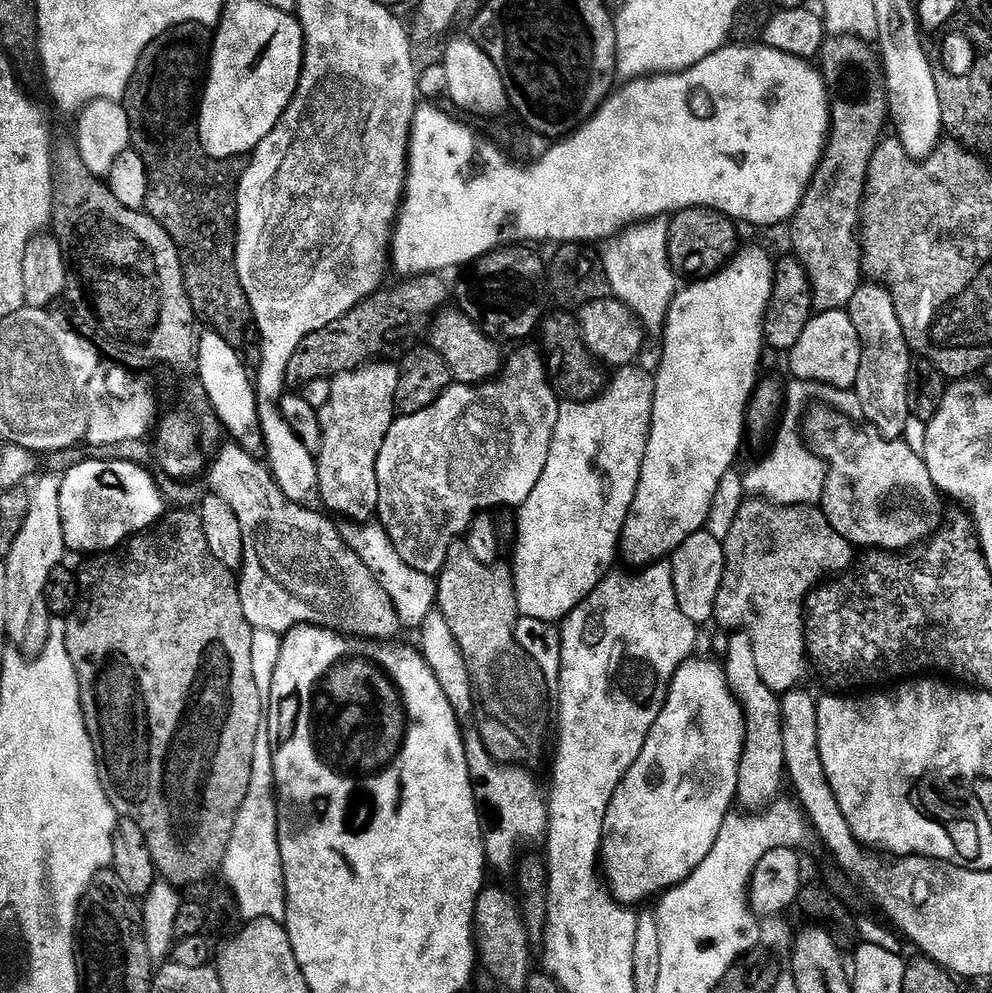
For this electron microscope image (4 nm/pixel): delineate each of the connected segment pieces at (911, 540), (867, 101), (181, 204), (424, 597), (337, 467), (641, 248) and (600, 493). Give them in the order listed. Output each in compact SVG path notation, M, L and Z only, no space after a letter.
M827 406L809 407L802 420L804 443L828 462L822 511L830 526L857 549L884 548L880 550L888 554L931 541L945 523L945 501L926 470L923 455L903 439L887 440L875 430L863 432L852 423L843 412Z
M829 35L824 45L820 47L818 71L824 77L824 84L828 87L829 93L834 94L830 100L830 127L820 164L816 168L816 173L812 175L810 186L790 221L791 251L808 271L812 283L813 309L816 312L829 312L847 309L854 294L858 294L866 276L864 255L860 249L860 221L864 214L870 160L874 158L874 150L885 135L890 121L884 65L877 49L869 41L857 36Z
M177 24L158 37L142 54L138 66L128 84L123 103L128 109L128 121L132 131L131 147L146 162L148 171L148 203L146 211L170 234L180 249L184 263L184 281L188 297L197 317L204 320L211 331L216 332L237 350L243 344L253 323L252 307L240 281L236 266L236 195L240 179L246 167L243 159L219 160L210 158L200 141L200 101L208 70L212 62L214 32L203 24Z
M372 522L367 526L360 526L357 532L347 533L346 539L352 545L354 551L366 562L370 574L386 590L386 594L392 599L403 625L421 627L427 620L429 614L437 607L437 590L439 585L435 577L422 574L421 571L408 567L398 555L398 550L390 542L386 530L379 523Z
M373 362L356 368L353 372L338 374L331 381L332 389L326 406L318 409L320 413L320 451L315 453L318 482L320 483L319 503L329 513L337 512L348 520L368 522L376 516L378 510L378 454L382 450L382 442L386 442L386 434L392 421L398 415L396 395L400 370L392 362Z
M641 222L635 225L624 235L603 245L602 259L612 296L629 308L649 337L663 337L668 307L678 291L678 277L668 261L667 223Z
M633 366L631 368L615 369L613 376L616 377L613 380L611 377L600 395L595 396L592 400L583 402L570 400L560 405L558 426L554 430L554 438L550 446L550 458L546 462L546 470L542 472L542 478L538 482L538 486L534 488L534 494L530 494L530 498L526 498L526 502L521 504L518 509L518 539L514 545L516 565L510 568L510 575L516 581L516 597L518 598L521 617L529 616L539 620L562 622L604 581L604 577L613 571L615 564L612 563L618 560L620 551L620 535L624 529L626 518L630 514L630 506L634 502L634 494L638 490L638 482L642 474L642 462L646 458L646 446L650 438L650 426L652 425L652 415L654 414L656 381L649 369L647 372L646 369L640 367Z

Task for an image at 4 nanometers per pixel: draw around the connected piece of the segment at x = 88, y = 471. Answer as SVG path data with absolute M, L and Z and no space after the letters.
M83 460L63 473L60 501L64 547L69 553L115 550L133 536L147 532L166 512L166 501L153 473L125 460Z

